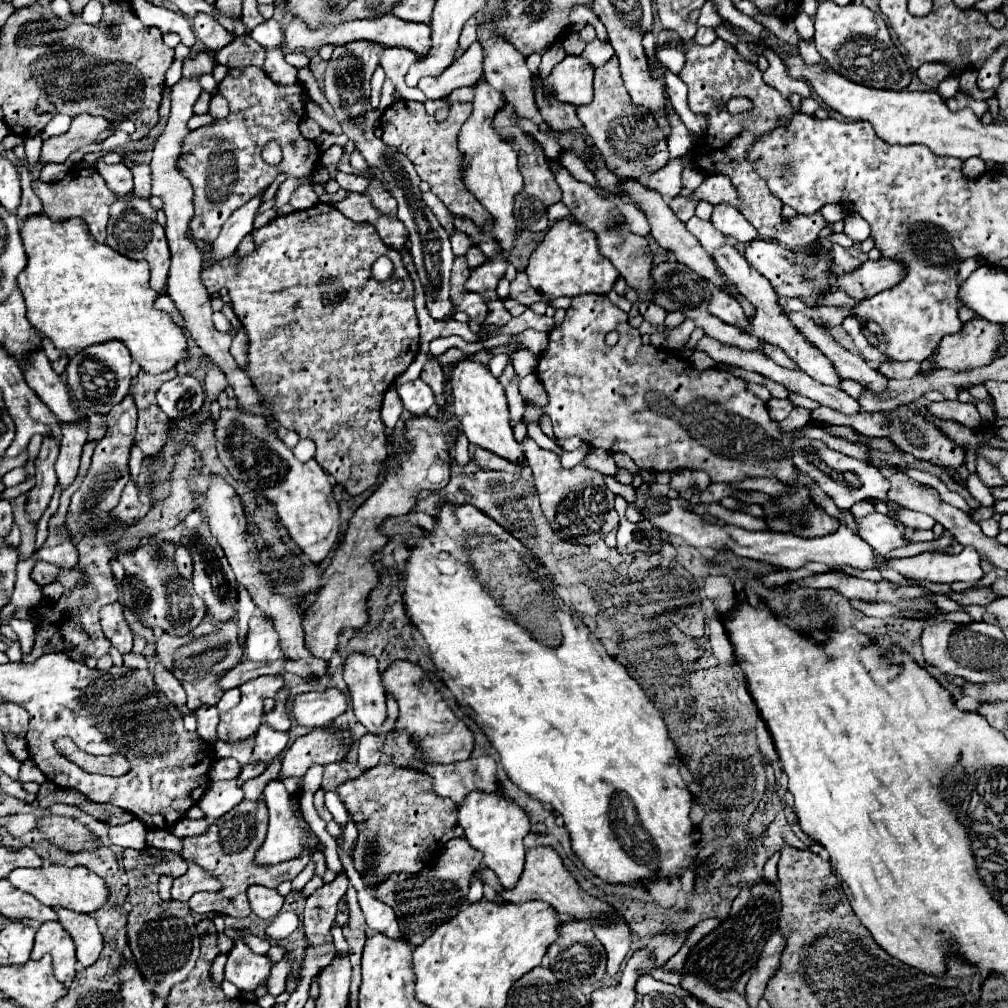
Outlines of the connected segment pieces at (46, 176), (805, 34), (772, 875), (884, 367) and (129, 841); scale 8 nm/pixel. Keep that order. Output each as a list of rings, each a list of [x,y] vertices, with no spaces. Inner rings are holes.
[[[46,164],[40,172],[40,180],[53,183],[61,180],[69,169],[65,164]]]
[[[805,12],[799,14],[793,22],[795,22],[795,28],[797,28],[797,32],[799,32],[801,38],[805,38],[805,40],[813,38],[813,20]]]
[[[775,852],[769,860],[767,860],[767,864],[765,864],[765,868],[763,868],[763,878],[767,880],[767,882],[771,882],[771,884],[779,884],[779,880],[777,880],[777,862],[779,862],[779,852]]]
[[[885,362],[885,364],[881,364],[879,372],[887,378],[905,380],[905,378],[915,378],[923,370],[921,370],[919,362]]]
[[[137,818],[121,826],[109,826],[109,838],[113,844],[123,848],[133,848],[133,850],[147,848],[147,828]]]

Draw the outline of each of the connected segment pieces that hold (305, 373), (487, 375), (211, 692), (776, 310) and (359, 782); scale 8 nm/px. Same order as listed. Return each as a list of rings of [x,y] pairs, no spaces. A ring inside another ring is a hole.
[[[317,204],[317,206],[309,208],[309,210],[293,212],[293,214],[287,214],[287,216],[277,216],[269,224],[265,224],[261,228],[255,228],[251,232],[251,238],[253,238],[253,242],[257,246],[255,252],[251,252],[251,254],[247,254],[243,258],[237,256],[237,254],[231,254],[229,258],[217,260],[217,264],[209,260],[211,244],[207,242],[203,248],[201,281],[206,286],[209,294],[218,293],[223,286],[227,288],[231,304],[233,304],[233,310],[239,316],[241,324],[245,326],[247,334],[249,334],[249,364],[247,364],[247,374],[255,382],[255,388],[261,394],[265,394],[265,398],[271,402],[273,414],[275,414],[275,420],[279,422],[279,426],[297,432],[299,438],[313,440],[315,446],[317,446],[315,460],[321,464],[321,468],[327,474],[331,474],[347,490],[347,494],[351,494],[351,496],[361,494],[369,486],[375,484],[375,480],[381,474],[381,470],[385,466],[385,460],[387,460],[389,452],[391,452],[391,444],[389,444],[389,438],[385,436],[385,426],[383,426],[381,414],[379,414],[381,412],[383,394],[393,384],[393,380],[397,376],[401,376],[409,368],[409,364],[415,360],[415,356],[419,352],[419,324],[417,324],[415,306],[413,306],[413,282],[411,282],[409,274],[405,272],[401,254],[397,254],[395,250],[387,248],[381,242],[377,230],[371,224],[353,222],[353,220],[345,218],[337,208],[331,208],[329,204]],[[379,256],[389,256],[391,262],[393,262],[393,268],[395,268],[393,274],[391,274],[391,278],[385,280],[385,282],[379,282],[379,280],[375,280],[371,276],[371,266],[373,266],[373,262]]]
[[[463,360],[453,366],[453,410],[457,412],[457,418],[463,424],[463,432],[471,444],[481,446],[509,462],[525,464],[523,448],[513,438],[513,428],[509,424],[511,418],[509,418],[505,390],[485,366],[473,360]]]
[[[237,616],[229,622],[201,622],[197,628],[193,628],[185,638],[173,638],[169,634],[165,634],[159,644],[157,644],[157,654],[159,660],[179,678],[179,682],[183,684],[185,692],[187,692],[187,704],[193,704],[193,710],[201,708],[201,706],[215,706],[221,696],[223,696],[223,688],[219,686],[219,676],[225,674],[227,670],[231,670],[233,666],[237,666],[245,654],[245,648],[239,644],[239,624],[237,624]],[[209,642],[217,642],[217,648],[207,650],[203,654],[195,654],[197,646],[209,646]]]
[[[723,246],[723,248],[717,248],[713,252],[713,258],[715,262],[719,264],[721,272],[739,288],[739,292],[751,302],[755,304],[757,308],[757,314],[755,318],[743,328],[745,334],[751,334],[751,336],[757,336],[773,346],[779,346],[803,372],[807,372],[811,378],[815,378],[817,382],[821,384],[829,384],[829,386],[839,386],[839,376],[833,372],[833,366],[829,364],[829,360],[825,360],[825,356],[821,356],[817,352],[817,348],[813,348],[811,344],[805,344],[805,338],[789,324],[789,318],[783,314],[783,308],[777,300],[777,294],[771,290],[771,284],[759,274],[759,272],[753,272],[753,268],[749,268],[749,264],[745,264],[745,258],[737,252],[735,246]]]
[[[377,764],[359,778],[347,778],[337,796],[345,804],[357,824],[357,840],[353,844],[353,862],[363,876],[367,888],[385,882],[393,872],[417,874],[441,856],[451,838],[463,836],[457,822],[457,806],[451,800],[437,800],[433,788],[419,772],[405,772],[389,764]]]

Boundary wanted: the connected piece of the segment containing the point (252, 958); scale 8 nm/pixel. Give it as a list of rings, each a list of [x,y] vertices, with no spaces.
[[[235,940],[233,950],[227,956],[225,964],[225,978],[231,980],[239,990],[251,992],[265,982],[271,972],[271,960],[267,956],[253,954],[245,942]]]

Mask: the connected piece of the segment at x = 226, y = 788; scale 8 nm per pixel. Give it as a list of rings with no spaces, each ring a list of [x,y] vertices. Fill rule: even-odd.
[[[225,780],[225,782],[213,782],[209,786],[209,792],[199,800],[199,808],[205,812],[205,818],[215,820],[227,814],[233,806],[237,806],[243,800],[243,790],[241,790],[241,780]]]

